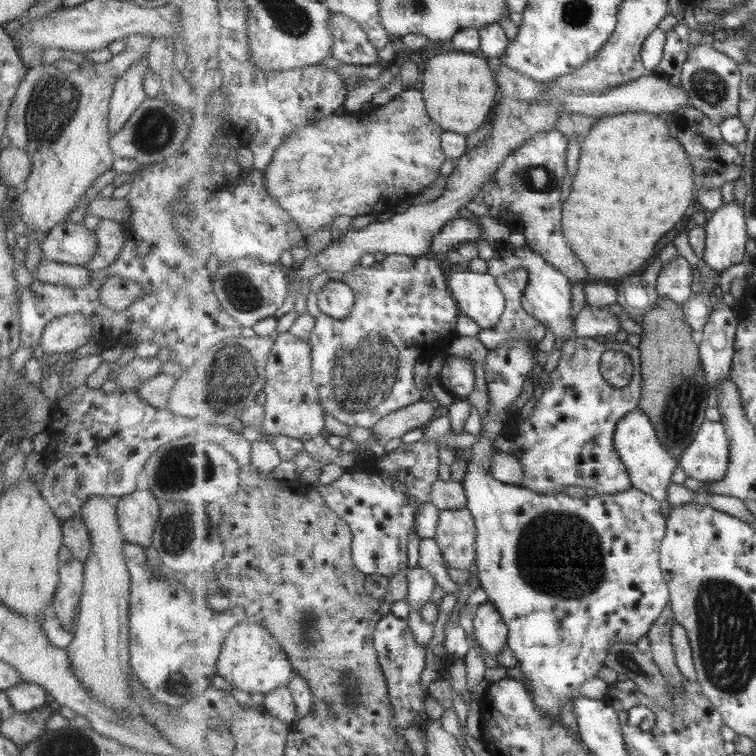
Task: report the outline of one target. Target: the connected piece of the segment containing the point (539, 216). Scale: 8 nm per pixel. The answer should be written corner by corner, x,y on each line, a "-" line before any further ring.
557,129
540,132
526,140
522,147
506,156
503,164
492,174
493,178
483,184
483,190
466,207
477,216
499,218
509,225
513,233
522,233
525,246
546,258
551,266
576,284
588,278
588,268
575,254
563,232
563,200
568,197
567,188
563,188
563,176
567,176
568,169
568,140
569,137

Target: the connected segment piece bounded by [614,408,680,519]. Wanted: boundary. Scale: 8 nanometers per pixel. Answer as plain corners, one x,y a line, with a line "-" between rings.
639,408
629,412
618,424
614,444
622,461
626,464
627,470
630,472
634,487
655,497
661,504
663,516
667,519
671,512
671,505
669,505
668,501
668,488
672,483
671,476
673,476
673,472
675,472
675,468
680,464
680,461
659,441
654,422

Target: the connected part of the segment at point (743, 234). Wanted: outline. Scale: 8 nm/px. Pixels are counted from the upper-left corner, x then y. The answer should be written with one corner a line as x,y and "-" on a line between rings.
734,201
722,205
707,221
706,231
703,259
709,268
721,273
743,262
745,244
750,238
743,206

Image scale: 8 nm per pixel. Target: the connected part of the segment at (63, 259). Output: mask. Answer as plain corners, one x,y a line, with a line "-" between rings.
63,221
44,233
39,248
47,261
81,266
93,256
96,238
82,222

